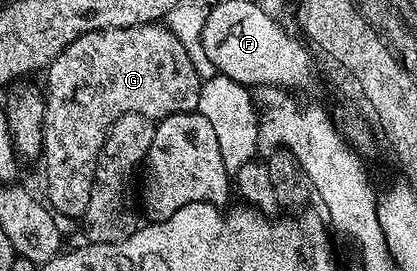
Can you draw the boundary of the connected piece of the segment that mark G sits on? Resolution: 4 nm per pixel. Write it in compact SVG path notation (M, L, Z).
M162 23L142 24L132 28L110 28L109 30L97 30L96 32L81 34L72 44L65 46L65 50L61 50L61 54L57 54L57 58L52 64L47 65L45 75L47 75L47 88L45 87L47 105L43 115L43 151L41 153L43 172L47 175L47 196L45 195L45 200L58 215L72 218L81 218L89 206L89 198L95 181L95 171L99 165L99 155L105 146L105 140L113 122L117 122L117 118L121 118L123 114L129 114L130 112L145 114L150 120L158 122L173 114L196 111L199 106L201 86L203 85L197 70L193 70L193 62L189 62L189 54L185 54L185 46L181 46L177 34L170 32Z

